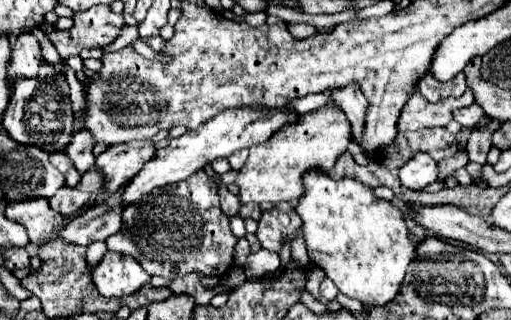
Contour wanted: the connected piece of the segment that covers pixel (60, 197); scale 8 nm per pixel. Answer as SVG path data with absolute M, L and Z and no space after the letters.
M61 187L61 191L57 191L57 195L49 199L49 203L63 217L71 217L77 211L81 211L85 205L91 203L91 195L77 191L77 189L71 189L71 187Z

